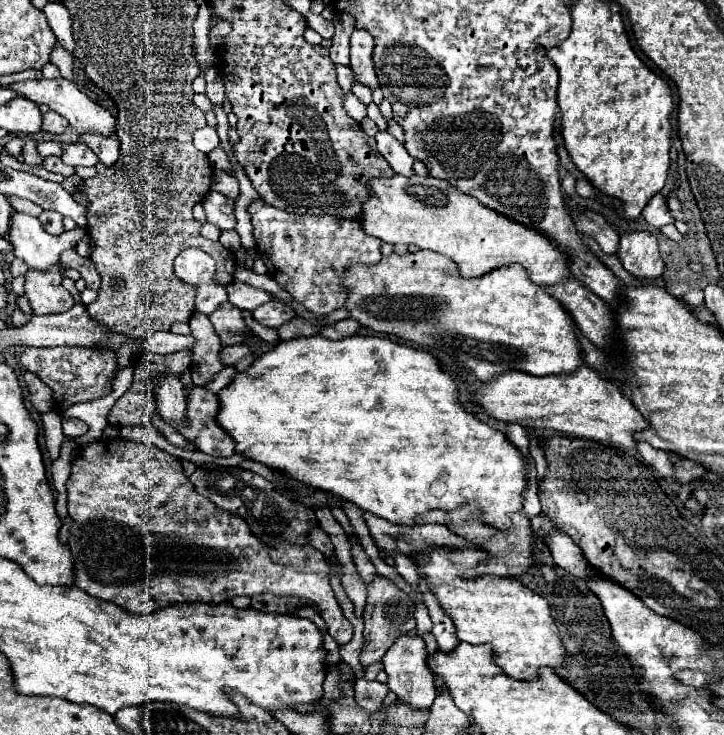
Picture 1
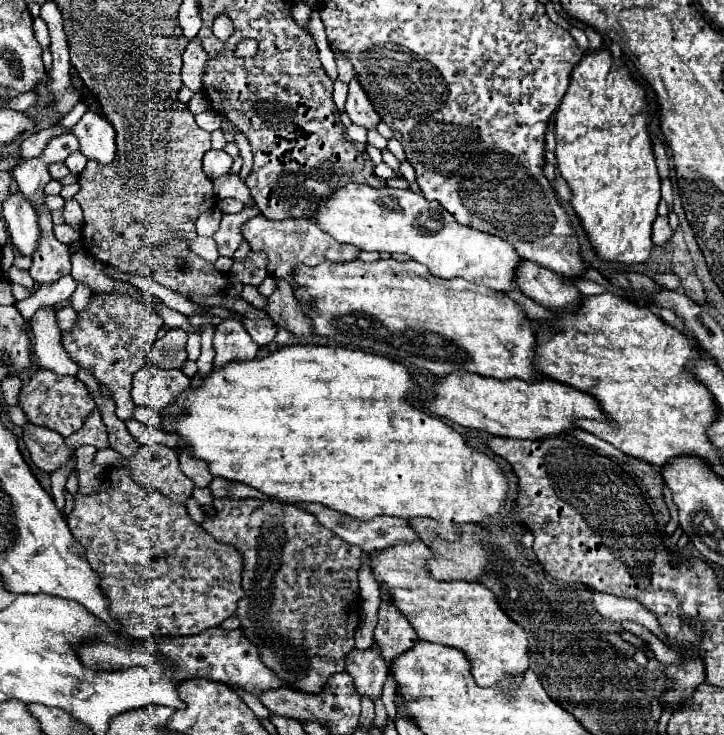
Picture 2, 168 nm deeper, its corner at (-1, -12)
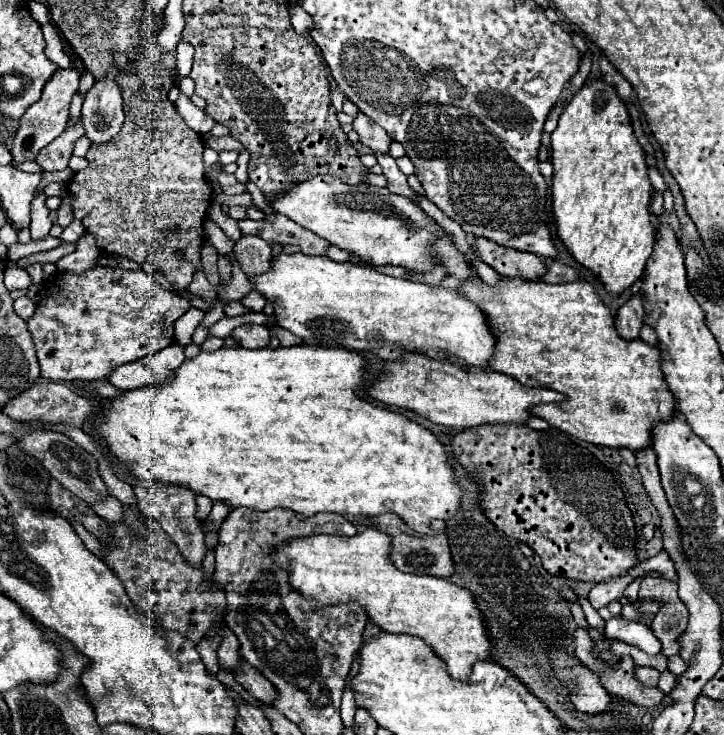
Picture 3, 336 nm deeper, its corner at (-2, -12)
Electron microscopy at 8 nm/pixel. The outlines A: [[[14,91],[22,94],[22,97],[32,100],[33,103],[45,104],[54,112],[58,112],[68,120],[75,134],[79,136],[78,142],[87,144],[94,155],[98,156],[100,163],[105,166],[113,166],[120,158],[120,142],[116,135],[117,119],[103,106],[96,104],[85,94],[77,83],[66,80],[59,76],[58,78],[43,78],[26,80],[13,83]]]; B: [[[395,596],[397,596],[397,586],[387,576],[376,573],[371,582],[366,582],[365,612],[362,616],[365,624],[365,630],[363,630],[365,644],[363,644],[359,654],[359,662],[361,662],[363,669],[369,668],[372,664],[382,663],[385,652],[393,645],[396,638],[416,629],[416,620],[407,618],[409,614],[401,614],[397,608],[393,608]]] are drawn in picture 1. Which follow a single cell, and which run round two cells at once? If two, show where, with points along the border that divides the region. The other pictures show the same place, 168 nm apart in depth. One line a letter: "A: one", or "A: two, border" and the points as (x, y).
A: two, border (115, 135), (111, 133), (108, 136), (104, 136), (95, 132), (84, 132), (79, 137)
B: one

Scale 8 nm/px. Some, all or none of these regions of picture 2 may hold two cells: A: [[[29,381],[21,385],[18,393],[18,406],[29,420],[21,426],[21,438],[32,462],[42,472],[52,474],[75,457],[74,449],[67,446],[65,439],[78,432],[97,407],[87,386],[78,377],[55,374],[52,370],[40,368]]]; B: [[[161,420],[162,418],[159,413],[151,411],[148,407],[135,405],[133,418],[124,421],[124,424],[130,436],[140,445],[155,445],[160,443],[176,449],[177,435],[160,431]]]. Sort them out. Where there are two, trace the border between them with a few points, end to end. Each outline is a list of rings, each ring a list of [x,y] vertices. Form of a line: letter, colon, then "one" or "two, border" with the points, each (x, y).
A: two, border (29, 421), (54, 429), (65, 438)
B: two, border (133, 418), (135, 417), (139, 421), (158, 429)

